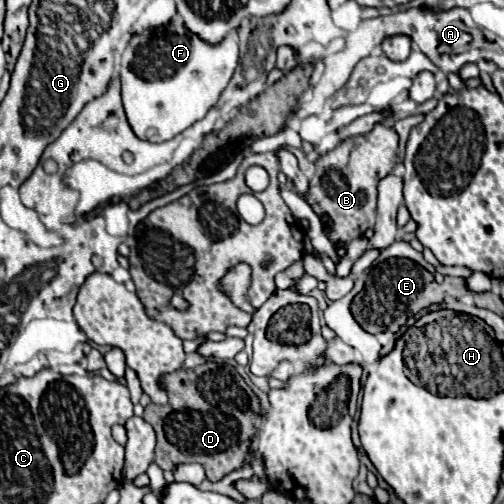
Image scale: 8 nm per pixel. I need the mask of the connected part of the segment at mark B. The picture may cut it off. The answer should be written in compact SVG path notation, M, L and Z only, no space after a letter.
M376 124L368 134L350 136L342 140L334 150L316 158L316 174L310 180L304 200L322 218L330 218L330 226L324 226L324 234L336 246L346 246L354 238L364 236L376 222L376 186L394 168L398 148L398 134L394 128Z

